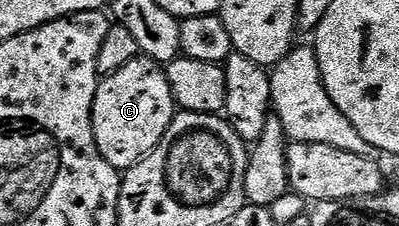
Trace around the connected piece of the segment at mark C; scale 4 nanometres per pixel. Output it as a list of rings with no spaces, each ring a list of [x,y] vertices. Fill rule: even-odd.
[[[138,55],[97,83],[93,130],[101,153],[119,171],[138,165],[163,139],[173,121],[175,100],[169,74],[152,57]]]

